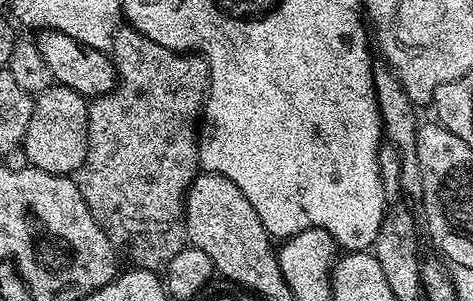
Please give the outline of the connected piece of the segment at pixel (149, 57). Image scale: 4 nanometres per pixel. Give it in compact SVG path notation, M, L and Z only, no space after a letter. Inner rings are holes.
M130 27L115 30L109 56L115 62L117 84L100 97L90 98L87 106L87 154L77 174L79 190L93 219L97 219L116 254L122 260L124 257L128 266L163 271L169 259L188 244L183 203L191 180L201 172L196 134L191 134L181 118L171 117L171 112L182 107L182 93L195 92L199 99L206 98L207 60L202 55L161 47L161 43L153 43L153 39ZM171 156L179 157L179 173L175 173Z

